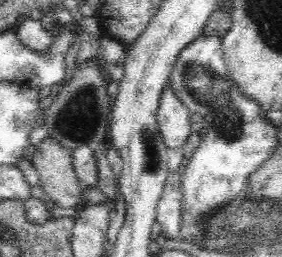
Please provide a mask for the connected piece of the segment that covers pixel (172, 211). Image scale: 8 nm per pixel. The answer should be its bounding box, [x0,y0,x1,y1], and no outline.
[156,172,181,240]

